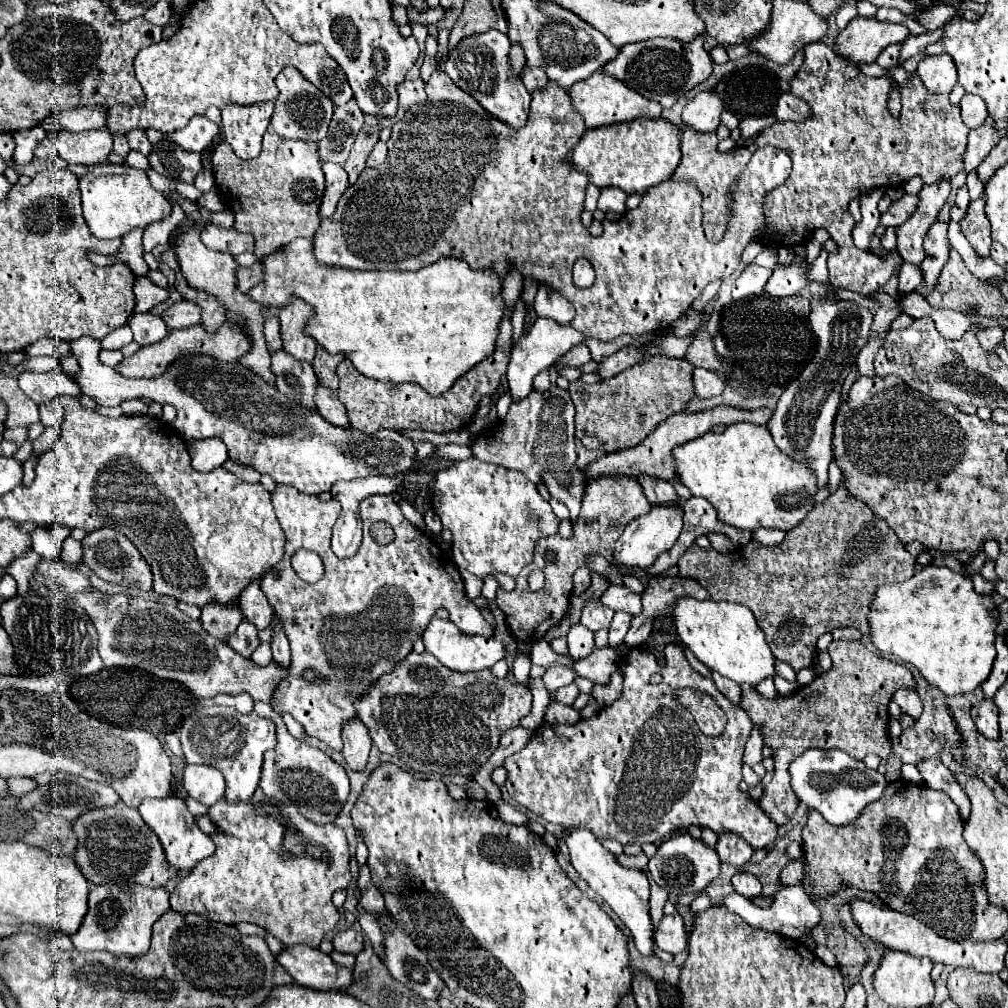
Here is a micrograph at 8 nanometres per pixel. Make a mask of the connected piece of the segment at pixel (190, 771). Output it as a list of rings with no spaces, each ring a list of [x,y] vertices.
[[[188,764],[184,768],[182,780],[188,796],[202,802],[204,806],[212,806],[224,796],[224,778],[218,768],[206,764]]]

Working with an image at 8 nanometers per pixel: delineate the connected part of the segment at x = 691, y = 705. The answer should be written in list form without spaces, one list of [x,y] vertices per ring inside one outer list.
[[[684,688],[684,690],[676,690],[676,698],[680,698],[682,706],[686,706],[692,712],[698,728],[706,736],[718,736],[724,730],[726,714],[708,694]]]

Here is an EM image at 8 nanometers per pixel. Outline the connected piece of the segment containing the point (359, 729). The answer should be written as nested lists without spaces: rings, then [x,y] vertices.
[[[350,718],[342,728],[342,740],[344,740],[344,758],[352,770],[364,770],[368,762],[368,752],[372,748],[370,730],[366,724],[358,718]]]

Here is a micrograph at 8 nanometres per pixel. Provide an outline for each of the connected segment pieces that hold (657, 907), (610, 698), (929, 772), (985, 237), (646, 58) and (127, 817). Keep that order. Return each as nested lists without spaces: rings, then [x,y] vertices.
[[[658,884],[652,886],[652,894],[650,894],[650,916],[652,916],[652,924],[656,926],[662,920],[662,908],[664,902],[668,900],[668,892],[664,888],[660,888]]]
[[[614,672],[610,682],[606,686],[596,684],[592,690],[592,696],[598,700],[600,706],[610,706],[614,700],[618,700],[622,694],[622,674]]]
[[[928,758],[928,760],[922,760],[916,764],[922,778],[924,778],[924,784],[934,788],[934,790],[942,790],[946,792],[958,806],[962,818],[966,820],[968,818],[968,812],[970,812],[970,800],[966,798],[962,786],[956,782],[956,778],[952,776],[952,772],[940,762],[940,758]]]
[[[982,198],[974,200],[968,210],[966,216],[960,220],[960,228],[962,234],[966,236],[966,240],[970,242],[972,250],[980,256],[980,258],[988,258],[988,248],[992,244],[990,240],[990,232],[988,232],[988,222],[982,210]]]
[[[700,34],[688,44],[680,40],[670,40],[670,38],[634,42],[630,46],[622,46],[618,60],[608,62],[608,66],[604,66],[602,70],[626,82],[626,86],[634,88],[638,94],[660,102],[662,108],[672,108],[678,96],[692,90],[696,84],[708,80],[712,74],[714,62],[710,54],[704,50],[704,40],[706,36]]]
[[[124,802],[106,810],[90,810],[74,820],[78,834],[78,850],[74,854],[82,874],[92,884],[142,884],[150,888],[164,886],[176,870],[166,866],[166,856],[152,830],[142,822],[138,810],[128,808]]]

